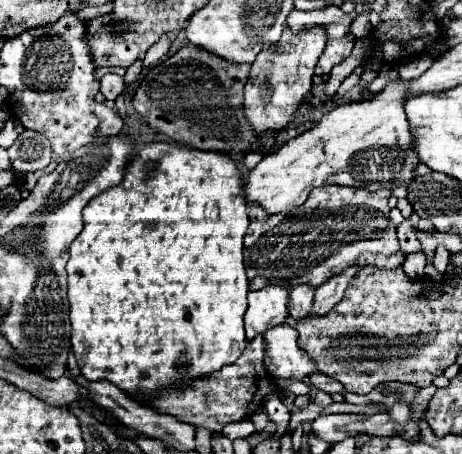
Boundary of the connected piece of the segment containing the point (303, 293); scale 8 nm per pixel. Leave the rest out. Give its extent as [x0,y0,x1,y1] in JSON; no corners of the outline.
[289,286,315,320]

